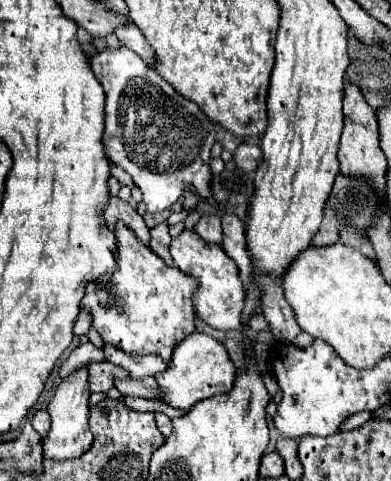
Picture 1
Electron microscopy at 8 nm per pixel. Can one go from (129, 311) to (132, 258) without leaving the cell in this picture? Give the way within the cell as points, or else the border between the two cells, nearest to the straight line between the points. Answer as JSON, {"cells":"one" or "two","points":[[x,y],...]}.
{"cells":"one","points":[[141,298],[126,268]]}

